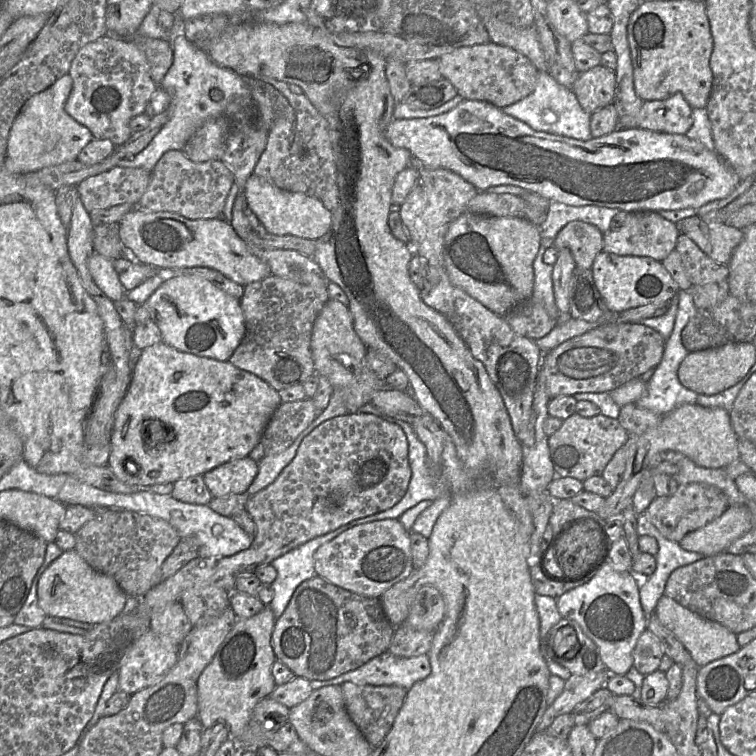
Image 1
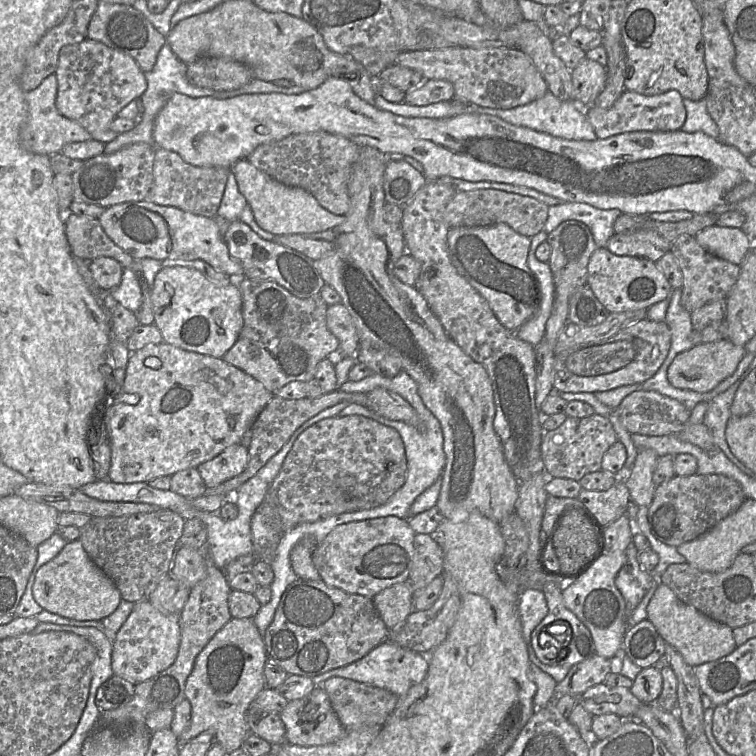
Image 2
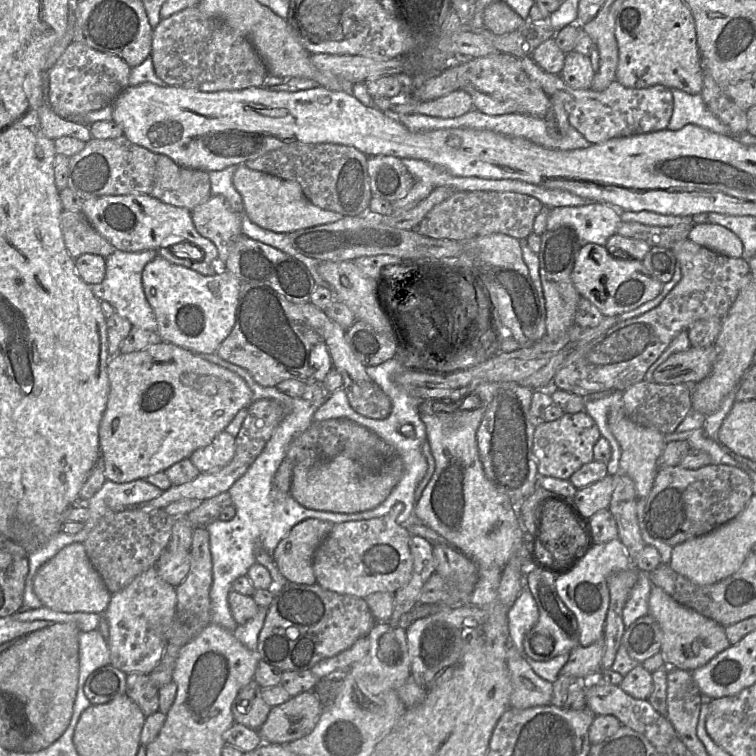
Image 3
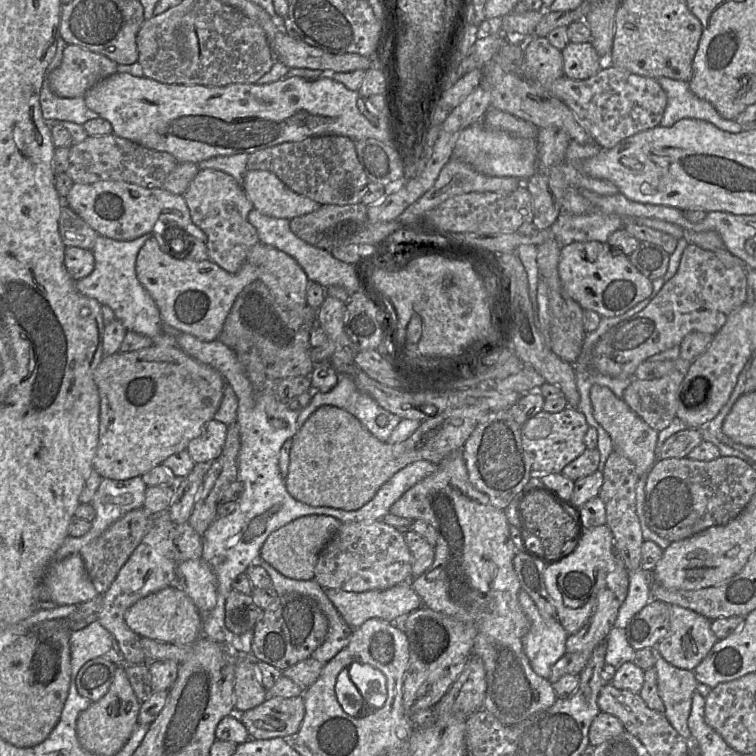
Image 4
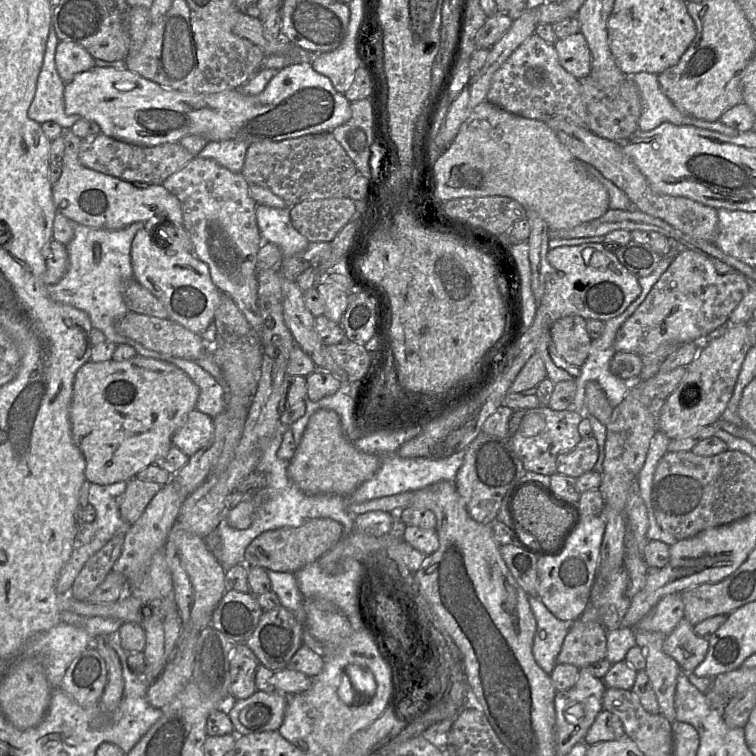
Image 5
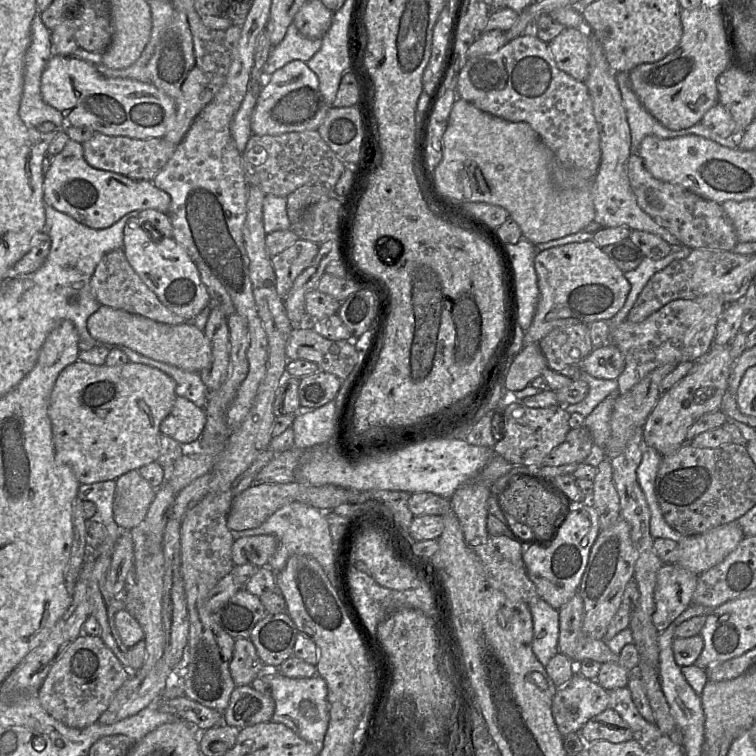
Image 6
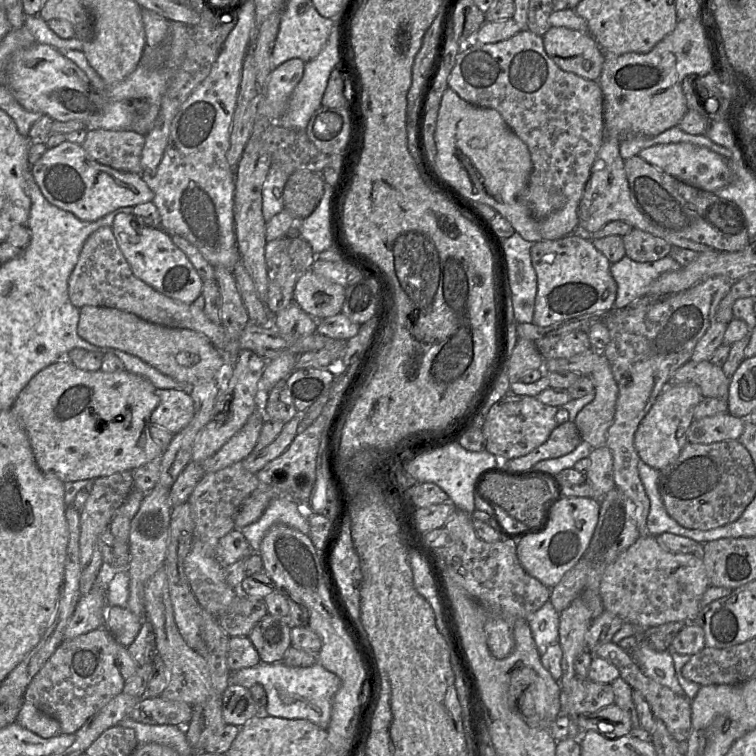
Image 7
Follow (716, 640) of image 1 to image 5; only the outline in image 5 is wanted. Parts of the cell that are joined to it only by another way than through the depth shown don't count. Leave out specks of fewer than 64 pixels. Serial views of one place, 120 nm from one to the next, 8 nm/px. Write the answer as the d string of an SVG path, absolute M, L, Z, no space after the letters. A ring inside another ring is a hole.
M683 618L665 638L663 650L674 658L686 673L692 672L706 657L709 641L697 635L694 625Z

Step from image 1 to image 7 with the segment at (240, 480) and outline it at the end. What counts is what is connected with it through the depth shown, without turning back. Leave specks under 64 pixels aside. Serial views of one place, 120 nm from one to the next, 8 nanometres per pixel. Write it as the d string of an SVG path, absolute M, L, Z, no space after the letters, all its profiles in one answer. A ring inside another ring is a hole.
M157 389L159 405L152 412L152 424L168 430L175 435L185 428L194 416L191 396L181 390Z

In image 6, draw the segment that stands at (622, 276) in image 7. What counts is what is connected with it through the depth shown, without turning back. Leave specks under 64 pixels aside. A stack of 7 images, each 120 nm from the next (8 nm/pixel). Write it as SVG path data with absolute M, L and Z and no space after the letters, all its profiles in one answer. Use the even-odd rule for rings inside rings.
M683 247L679 252L671 252L666 257L653 260L644 257L641 263L634 270L624 272L625 278L630 283L630 291L627 295L626 301L623 307L614 316L614 319L622 319L623 317L628 317L630 310L633 308L640 292L649 281L649 279L657 272L664 269L670 263L676 260L686 258L692 249L689 247Z

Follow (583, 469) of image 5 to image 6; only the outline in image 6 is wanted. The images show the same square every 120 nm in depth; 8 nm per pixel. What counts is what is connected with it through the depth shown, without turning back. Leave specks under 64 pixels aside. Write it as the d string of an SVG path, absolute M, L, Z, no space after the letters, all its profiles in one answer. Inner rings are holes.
M586 427L571 428L565 440L546 456L543 465L582 463L590 454L593 444L591 434Z

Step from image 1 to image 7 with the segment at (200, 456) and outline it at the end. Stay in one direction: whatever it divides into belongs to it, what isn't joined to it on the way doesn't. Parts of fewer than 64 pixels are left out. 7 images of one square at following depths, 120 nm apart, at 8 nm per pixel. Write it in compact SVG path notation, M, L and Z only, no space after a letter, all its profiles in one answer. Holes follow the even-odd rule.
M55 362L39 371L19 393L11 409L27 433L38 468L62 482L95 480L159 461L164 449L151 437L152 412L160 399L146 378L128 372L107 373L78 369L71 362Z

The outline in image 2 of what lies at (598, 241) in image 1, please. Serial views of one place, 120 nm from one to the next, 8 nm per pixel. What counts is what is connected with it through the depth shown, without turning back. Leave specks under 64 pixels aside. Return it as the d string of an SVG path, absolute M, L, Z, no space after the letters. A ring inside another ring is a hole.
M568 220L549 233L546 242L551 247L548 264L553 274L555 295L570 297L578 287L587 284L589 259L598 248L592 233L584 223Z

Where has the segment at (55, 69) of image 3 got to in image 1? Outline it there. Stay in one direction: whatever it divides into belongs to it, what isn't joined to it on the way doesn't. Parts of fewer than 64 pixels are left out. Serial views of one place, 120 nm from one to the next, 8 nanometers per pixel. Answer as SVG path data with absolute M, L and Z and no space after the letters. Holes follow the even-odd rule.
M104 35L83 46L68 73L73 80L65 111L90 130L96 140L110 140L116 147L132 135L130 120L144 113L158 86L151 79L144 52L128 38Z

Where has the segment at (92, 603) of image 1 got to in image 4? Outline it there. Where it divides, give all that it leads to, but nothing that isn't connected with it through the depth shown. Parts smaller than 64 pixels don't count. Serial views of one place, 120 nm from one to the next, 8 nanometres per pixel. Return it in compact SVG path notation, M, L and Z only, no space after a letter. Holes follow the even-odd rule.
M80 553L53 561L46 569L43 583L51 601L58 606L78 605L99 595Z

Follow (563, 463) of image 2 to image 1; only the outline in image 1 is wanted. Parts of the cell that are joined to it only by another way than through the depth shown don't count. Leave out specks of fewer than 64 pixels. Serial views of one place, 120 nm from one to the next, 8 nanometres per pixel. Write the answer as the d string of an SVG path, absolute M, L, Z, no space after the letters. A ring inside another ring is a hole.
M573 414L563 421L562 426L548 437L550 459L556 477L575 478L581 482L602 473L615 452L629 439L629 433L615 418L599 414L583 417Z

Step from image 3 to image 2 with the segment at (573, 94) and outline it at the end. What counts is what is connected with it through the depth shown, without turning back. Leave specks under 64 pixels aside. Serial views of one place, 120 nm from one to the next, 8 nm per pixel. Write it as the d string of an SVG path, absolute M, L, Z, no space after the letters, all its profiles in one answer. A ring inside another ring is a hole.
M625 90L610 109L600 109L595 105L582 107L598 139L606 139L618 134L635 131L669 132L681 130L686 120L683 97L677 90L653 96Z

